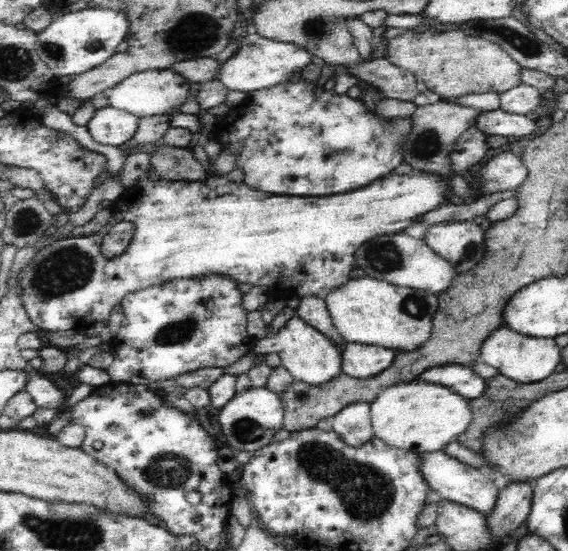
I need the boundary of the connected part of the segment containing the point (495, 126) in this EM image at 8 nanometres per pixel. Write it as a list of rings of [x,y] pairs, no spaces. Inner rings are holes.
[[[499,108],[496,111],[483,111],[474,119],[472,126],[478,127],[479,131],[486,132],[487,135],[503,135],[516,140],[518,137],[533,135],[537,129],[537,120]]]

